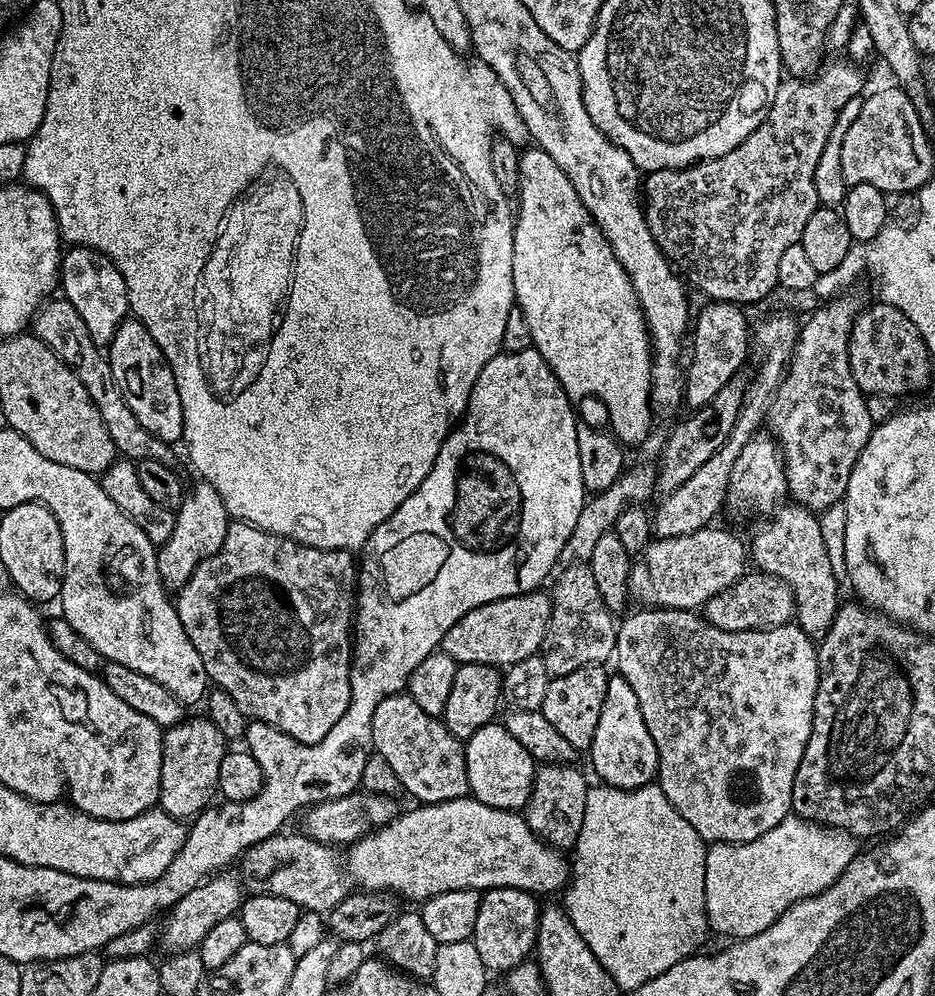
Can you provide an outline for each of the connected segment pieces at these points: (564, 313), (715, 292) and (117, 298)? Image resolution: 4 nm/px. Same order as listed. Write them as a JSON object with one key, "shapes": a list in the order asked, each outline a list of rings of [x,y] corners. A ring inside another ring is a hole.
{"shapes":[[[[528,147],[521,151],[520,161],[518,162],[518,182],[520,183],[518,203],[520,203],[520,208],[518,204],[512,229],[512,249],[514,250],[512,277],[514,278],[514,294],[516,295],[515,307],[520,308],[522,314],[526,314],[526,322],[530,326],[532,347],[538,350],[538,354],[542,354],[542,358],[546,358],[546,362],[550,366],[550,370],[554,370],[562,390],[566,390],[568,399],[579,402],[583,396],[597,396],[604,403],[605,410],[608,411],[608,420],[612,423],[610,425],[612,435],[624,446],[640,444],[647,438],[648,431],[652,428],[652,419],[654,419],[652,411],[652,365],[654,357],[652,355],[652,338],[648,335],[647,318],[644,316],[643,309],[640,308],[636,291],[622,266],[622,262],[614,254],[610,242],[604,237],[600,227],[592,221],[591,214],[586,210],[582,198],[578,198],[570,178],[562,170],[562,166],[558,166],[558,162],[554,162],[554,158],[550,158],[550,154],[546,154],[540,148]]],[[[841,58],[841,60],[834,61],[833,64],[827,64],[825,63],[819,71],[807,78],[781,79],[778,86],[778,94],[774,94],[774,102],[768,108],[766,118],[742,143],[734,146],[734,150],[730,150],[713,160],[705,160],[686,168],[667,168],[666,170],[649,172],[643,177],[642,203],[644,206],[644,217],[650,226],[650,234],[654,234],[654,242],[658,242],[658,246],[665,256],[668,257],[669,261],[683,273],[687,283],[691,287],[693,284],[702,295],[708,296],[704,298],[707,298],[709,301],[749,306],[748,304],[756,304],[759,300],[766,299],[768,295],[769,299],[777,291],[778,261],[780,261],[782,253],[789,246],[799,244],[802,238],[802,230],[806,227],[810,214],[814,214],[814,210],[820,204],[818,190],[814,190],[814,169],[818,167],[818,158],[822,158],[822,150],[826,150],[828,136],[834,130],[834,122],[838,122],[838,114],[842,110],[842,106],[846,106],[846,102],[850,102],[850,98],[859,96],[865,91],[863,89],[864,76],[856,69],[859,67],[855,63]]],[[[79,246],[69,247],[60,261],[58,284],[62,289],[63,299],[68,300],[74,310],[78,310],[86,331],[97,346],[108,345],[122,321],[129,319],[126,278],[122,278],[118,266],[114,266],[105,252]]]]}

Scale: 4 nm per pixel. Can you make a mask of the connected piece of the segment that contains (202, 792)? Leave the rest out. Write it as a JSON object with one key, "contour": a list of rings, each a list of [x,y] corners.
{"contour":[[[207,718],[201,720],[185,719],[174,728],[164,732],[162,746],[162,778],[160,779],[160,799],[158,807],[176,820],[191,821],[213,803],[212,795],[218,792],[218,769],[222,767],[222,758],[226,751],[226,739],[214,722]]]}

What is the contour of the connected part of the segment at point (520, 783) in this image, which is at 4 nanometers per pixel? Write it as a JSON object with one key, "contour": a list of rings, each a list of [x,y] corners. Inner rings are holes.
{"contour":[[[493,722],[482,726],[464,744],[466,778],[471,799],[498,810],[520,812],[528,807],[532,783],[536,777],[537,761],[504,729],[503,723]]]}

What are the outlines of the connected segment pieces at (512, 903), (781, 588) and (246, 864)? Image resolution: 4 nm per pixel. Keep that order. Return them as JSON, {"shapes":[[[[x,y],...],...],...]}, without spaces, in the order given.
{"shapes":[[[[489,888],[481,895],[471,942],[489,973],[506,974],[533,955],[541,910],[536,900],[533,893],[521,888]]],[[[749,570],[744,577],[714,594],[702,609],[702,615],[709,624],[718,630],[730,630],[731,632],[745,632],[755,628],[773,628],[783,624],[793,623],[796,614],[794,594],[782,578],[778,578],[772,572]]],[[[299,831],[287,832],[266,838],[261,844],[255,844],[248,849],[238,864],[239,879],[249,893],[265,892],[278,898],[290,898],[290,902],[294,902],[303,911],[327,914],[334,910],[334,906],[338,906],[338,902],[342,902],[342,898],[346,898],[350,891],[350,877],[342,863],[341,853],[339,856],[336,853],[339,851],[333,845],[312,840],[307,834],[301,834]]]]}

